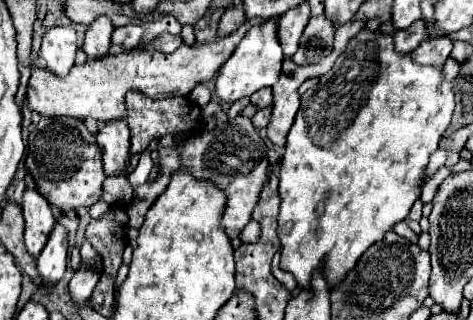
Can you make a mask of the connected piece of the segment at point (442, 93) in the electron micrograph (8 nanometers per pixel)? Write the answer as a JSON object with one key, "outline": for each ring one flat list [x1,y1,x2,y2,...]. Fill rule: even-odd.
{"outline":[[362,28,348,42,346,52,338,56,332,70,328,74,320,76,320,82,314,88,310,88,308,92,302,94,302,106,300,106,300,110,296,114,296,120,294,120,290,132,288,132,288,142,286,142,286,150,284,150,284,156,282,156,282,170,280,170,280,198,282,198,282,204,280,204,280,214,278,214,278,236,280,236,280,242,282,242,280,266,284,270,292,272,300,286,308,288,312,270,322,266,322,270,326,272,330,288,334,288,346,276,346,270,352,270,354,262,364,254,364,250,368,246,382,240,384,234,396,222,404,220,408,216,412,204,420,196,422,170,426,168,426,162,428,162,430,154,438,148,440,138,448,130,454,108,456,108,456,96,454,96,454,90,452,90,450,82,444,80,442,66,416,66,416,62,410,58,410,54,400,54,394,48,392,34,384,34,380,30,372,32,370,28]]}

